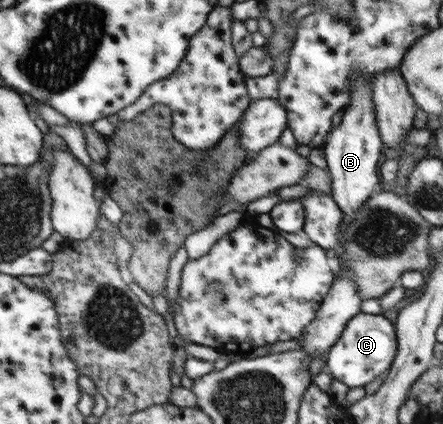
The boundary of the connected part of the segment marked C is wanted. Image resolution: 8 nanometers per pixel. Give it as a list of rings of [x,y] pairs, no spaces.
[[[361,310],[346,324],[340,339],[326,356],[327,372],[349,388],[364,387],[383,372],[389,371],[397,352],[396,328],[383,314],[367,314]]]

